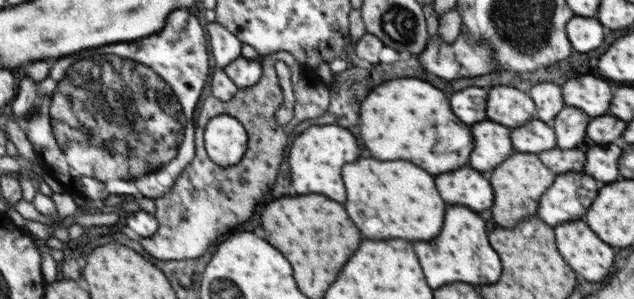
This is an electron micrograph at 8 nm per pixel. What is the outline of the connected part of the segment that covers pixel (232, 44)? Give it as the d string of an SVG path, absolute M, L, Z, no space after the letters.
M216 21L208 22L206 31L210 37L210 53L214 55L214 61L218 68L230 65L241 56L243 43L237 35L235 36Z

